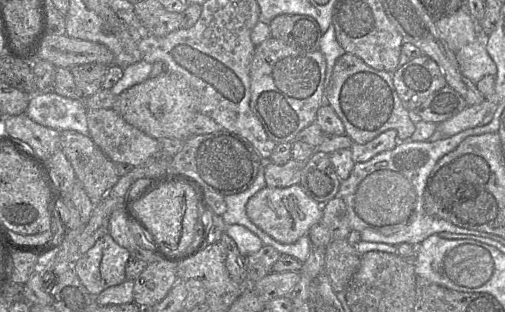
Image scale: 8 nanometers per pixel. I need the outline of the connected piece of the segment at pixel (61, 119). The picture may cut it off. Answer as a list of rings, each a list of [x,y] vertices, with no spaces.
[[[57,93],[30,94],[26,114],[36,123],[58,131],[74,130],[89,135],[86,98],[67,98]]]

